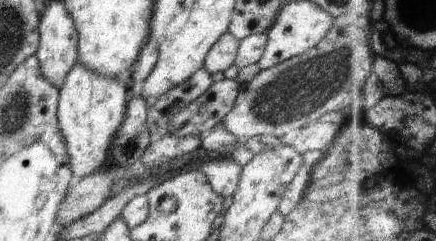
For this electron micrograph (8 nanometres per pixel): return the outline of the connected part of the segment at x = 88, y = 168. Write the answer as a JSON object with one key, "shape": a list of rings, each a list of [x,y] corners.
{"shape":[[[78,61],[59,91],[57,117],[65,138],[69,165],[72,174],[82,178],[102,168],[111,142],[125,119],[132,87],[128,80],[93,73]]]}

